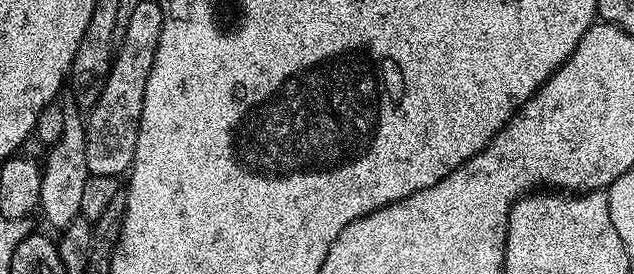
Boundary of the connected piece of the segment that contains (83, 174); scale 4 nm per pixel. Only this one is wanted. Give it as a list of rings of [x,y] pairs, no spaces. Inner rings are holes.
[[[71,94],[60,97],[59,103],[64,117],[63,134],[46,152],[41,169],[42,185],[39,187],[39,212],[56,230],[64,230],[68,224],[81,216],[83,206],[83,185],[86,184],[90,170],[87,166],[87,138],[85,137],[86,117],[77,107]]]

